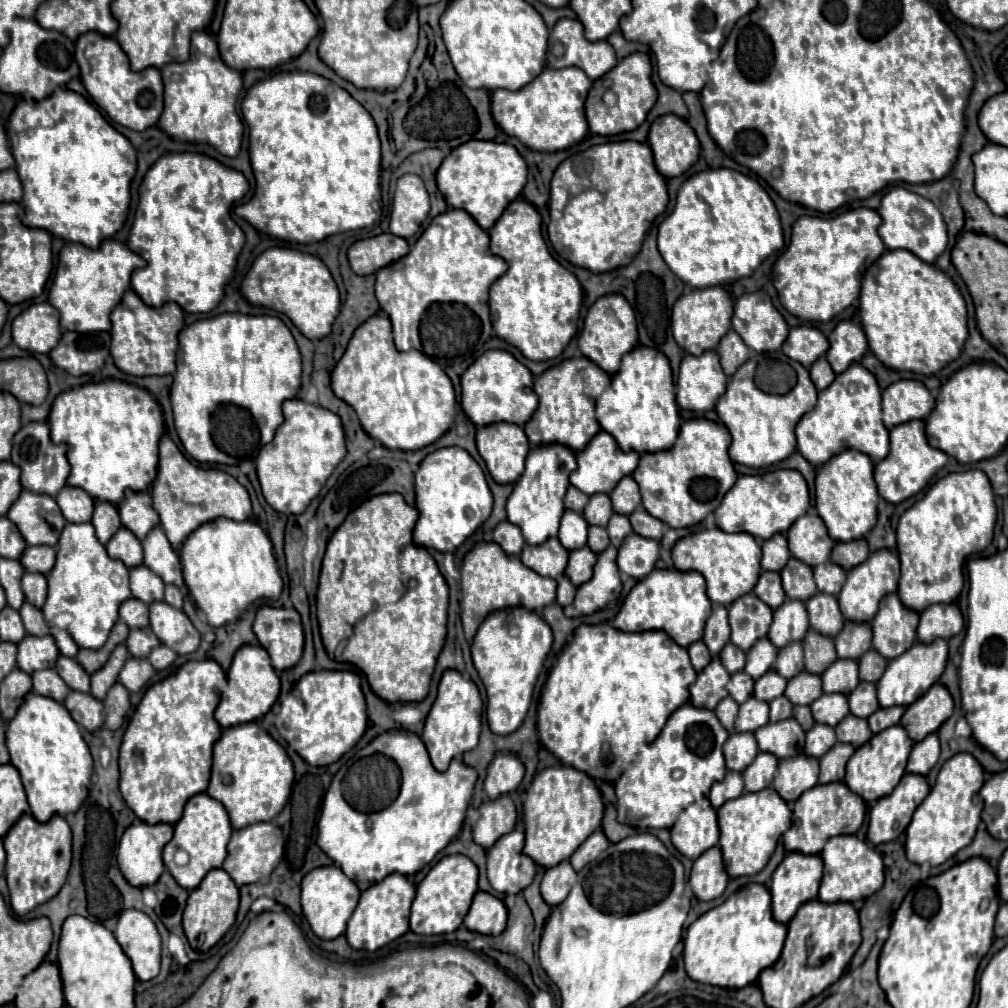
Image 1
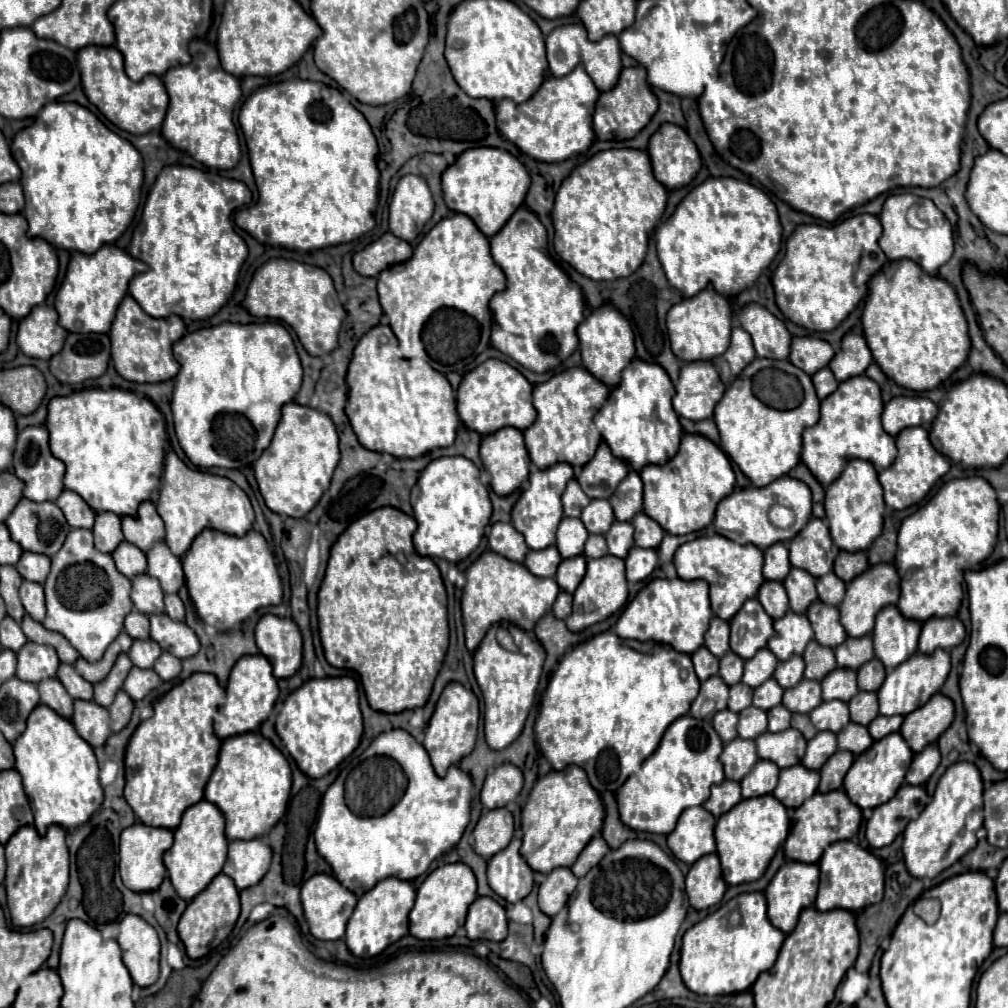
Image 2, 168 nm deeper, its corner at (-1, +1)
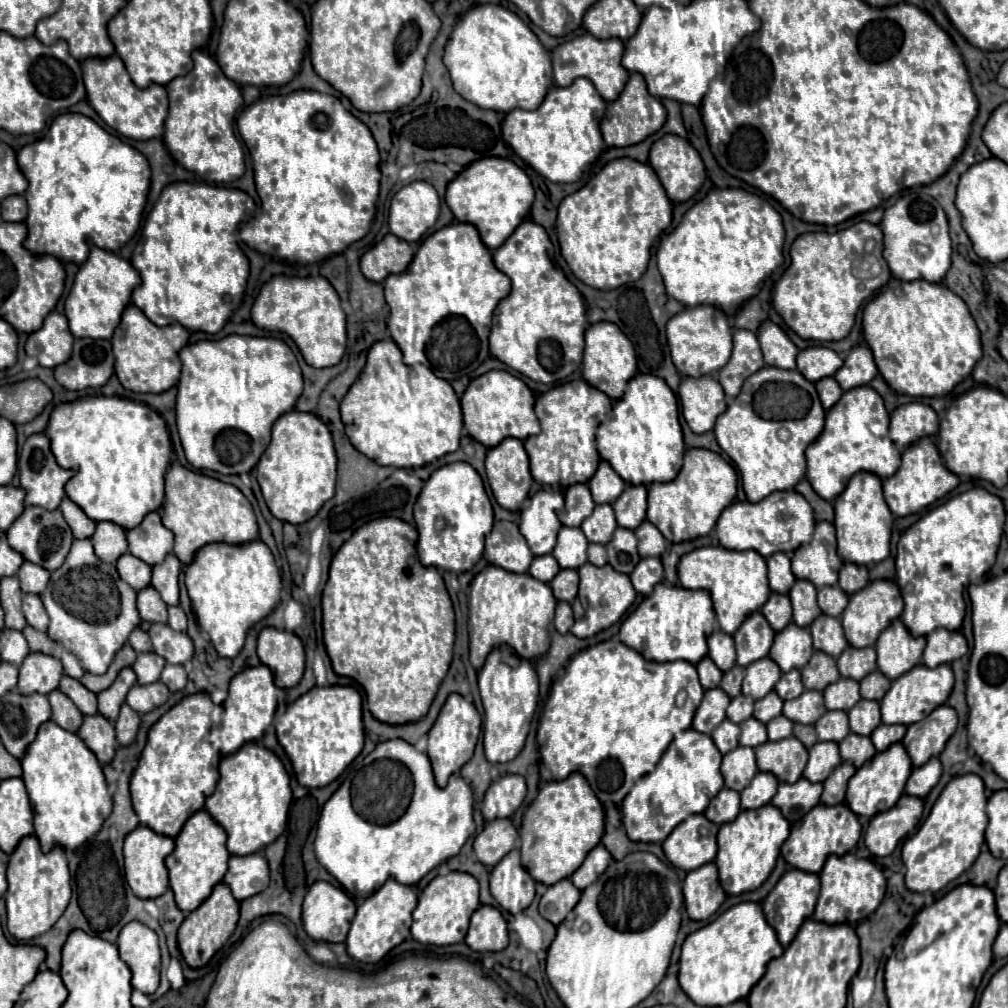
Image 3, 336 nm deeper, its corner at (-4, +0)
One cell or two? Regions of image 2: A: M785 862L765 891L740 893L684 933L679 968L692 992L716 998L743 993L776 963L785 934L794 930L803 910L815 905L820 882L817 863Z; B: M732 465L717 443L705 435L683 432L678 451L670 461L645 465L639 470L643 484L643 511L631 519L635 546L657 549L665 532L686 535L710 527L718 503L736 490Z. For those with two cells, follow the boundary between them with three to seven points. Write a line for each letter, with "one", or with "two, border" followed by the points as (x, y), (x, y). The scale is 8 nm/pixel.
A: two, border (763, 891), (767, 918), (784, 934)
B: two, border (642, 511), (654, 520), (665, 531)

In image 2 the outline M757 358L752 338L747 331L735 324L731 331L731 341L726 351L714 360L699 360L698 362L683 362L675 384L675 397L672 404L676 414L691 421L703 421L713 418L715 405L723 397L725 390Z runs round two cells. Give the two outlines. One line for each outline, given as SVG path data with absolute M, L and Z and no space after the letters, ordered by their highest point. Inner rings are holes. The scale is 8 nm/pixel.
M735 324L731 331L731 341L722 355L711 360L714 368L719 373L720 380L728 388L734 379L741 374L745 367L749 366L757 358L753 347L752 338L747 331Z
M711 360L683 362L678 381L675 384L675 397L672 398L672 404L676 414L681 418L694 422L711 419L714 415L715 405L723 397L726 389Z

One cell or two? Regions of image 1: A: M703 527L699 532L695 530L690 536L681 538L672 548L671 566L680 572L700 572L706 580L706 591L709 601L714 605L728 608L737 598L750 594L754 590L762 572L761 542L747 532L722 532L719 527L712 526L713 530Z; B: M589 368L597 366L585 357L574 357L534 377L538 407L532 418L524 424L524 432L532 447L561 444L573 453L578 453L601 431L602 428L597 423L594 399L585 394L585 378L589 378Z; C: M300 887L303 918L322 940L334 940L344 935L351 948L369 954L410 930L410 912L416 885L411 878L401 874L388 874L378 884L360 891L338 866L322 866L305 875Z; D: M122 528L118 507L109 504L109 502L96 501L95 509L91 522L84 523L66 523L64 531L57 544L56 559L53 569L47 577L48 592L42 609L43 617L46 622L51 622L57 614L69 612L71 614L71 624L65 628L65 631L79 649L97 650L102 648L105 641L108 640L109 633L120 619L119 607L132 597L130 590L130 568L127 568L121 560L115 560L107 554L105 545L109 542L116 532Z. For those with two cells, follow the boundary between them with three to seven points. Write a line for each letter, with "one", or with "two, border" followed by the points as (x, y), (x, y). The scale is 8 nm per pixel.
A: one
B: one
C: two, border (362, 891), (359, 894), (356, 906), (346, 921), (344, 934)
D: two, border (90, 522), (96, 537), (104, 545)

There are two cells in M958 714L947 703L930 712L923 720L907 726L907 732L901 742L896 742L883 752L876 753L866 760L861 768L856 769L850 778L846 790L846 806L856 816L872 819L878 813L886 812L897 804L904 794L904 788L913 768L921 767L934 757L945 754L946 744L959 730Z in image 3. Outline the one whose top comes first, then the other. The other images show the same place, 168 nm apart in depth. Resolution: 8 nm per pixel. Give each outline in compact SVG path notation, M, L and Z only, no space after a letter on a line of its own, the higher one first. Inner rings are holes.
M947 703L930 712L923 720L907 726L901 744L913 768L921 767L934 757L945 754L946 744L959 730L958 714Z
M896 742L883 752L876 753L872 759L866 760L861 768L856 769L850 778L846 790L846 806L856 816L867 816L872 819L878 813L886 812L897 804L904 794L904 788L913 767L904 744Z

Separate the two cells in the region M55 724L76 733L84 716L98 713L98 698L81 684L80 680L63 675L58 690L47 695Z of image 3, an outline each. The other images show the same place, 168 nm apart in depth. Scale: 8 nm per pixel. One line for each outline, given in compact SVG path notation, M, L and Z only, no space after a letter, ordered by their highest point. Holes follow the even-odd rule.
M63 675L58 690L70 698L84 716L93 716L98 713L98 698L81 684L80 680Z
M53 690L47 698L52 710L51 720L68 732L76 733L82 724L84 714L81 714L71 699L60 690Z

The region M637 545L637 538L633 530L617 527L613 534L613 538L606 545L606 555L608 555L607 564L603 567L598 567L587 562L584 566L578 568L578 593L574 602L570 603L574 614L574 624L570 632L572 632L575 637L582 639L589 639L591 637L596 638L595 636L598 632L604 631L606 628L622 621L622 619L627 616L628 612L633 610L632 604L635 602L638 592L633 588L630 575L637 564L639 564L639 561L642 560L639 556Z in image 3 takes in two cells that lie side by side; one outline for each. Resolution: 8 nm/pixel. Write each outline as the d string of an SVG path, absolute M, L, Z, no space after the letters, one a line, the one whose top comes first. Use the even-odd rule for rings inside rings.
M617 527L613 538L606 545L609 566L612 566L617 572L631 575L633 569L642 560L639 556L637 545L637 538L633 530Z
M587 562L578 568L577 572L579 587L574 602L570 603L574 614L574 624L570 632L577 638L596 638L598 632L622 621L628 612L633 610L632 604L635 602L638 592L633 588L630 575L617 572L608 563L603 567L598 567Z

